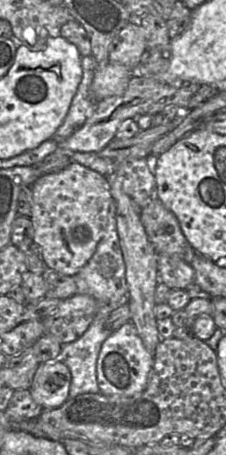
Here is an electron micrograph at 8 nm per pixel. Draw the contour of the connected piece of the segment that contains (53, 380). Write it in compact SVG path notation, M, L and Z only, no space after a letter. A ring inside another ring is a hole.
M60 361L39 365L29 389L33 400L43 409L61 407L69 399L72 374Z

